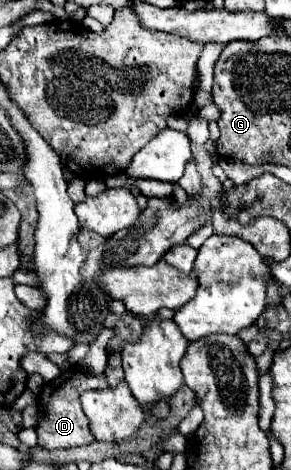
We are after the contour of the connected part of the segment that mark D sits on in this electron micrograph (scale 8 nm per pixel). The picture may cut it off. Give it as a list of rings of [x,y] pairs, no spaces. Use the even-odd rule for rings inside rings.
[[[70,367],[66,371],[62,371],[56,379],[44,383],[44,389],[40,391],[40,405],[42,405],[42,415],[44,419],[38,423],[36,433],[38,433],[38,445],[44,449],[72,449],[72,447],[80,447],[80,445],[88,445],[94,441],[90,429],[88,429],[88,419],[82,413],[80,407],[80,395],[84,391],[92,391],[92,389],[106,389],[108,381],[106,375],[92,375],[80,367]]]

